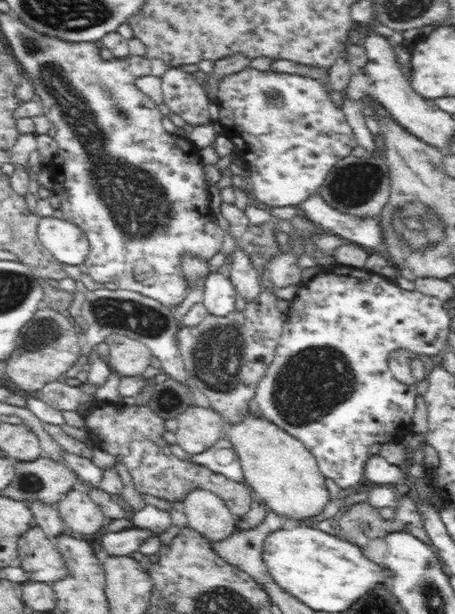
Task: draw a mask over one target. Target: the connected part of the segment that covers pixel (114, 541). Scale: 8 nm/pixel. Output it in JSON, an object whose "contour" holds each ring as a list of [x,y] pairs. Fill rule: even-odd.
{"contour":[[[131,527],[118,532],[109,531],[102,536],[101,547],[103,551],[100,556],[125,557],[138,552],[140,544],[149,538],[159,537],[162,532],[155,532],[148,528]]]}

